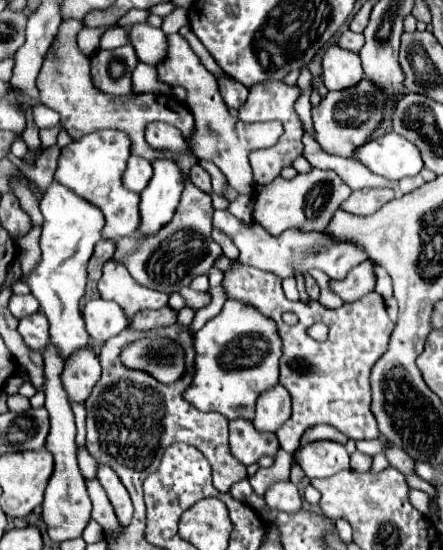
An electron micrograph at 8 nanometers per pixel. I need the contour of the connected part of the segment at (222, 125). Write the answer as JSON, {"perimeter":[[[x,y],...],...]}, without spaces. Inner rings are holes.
{"perimeter":[[[180,34],[168,36],[166,58],[156,66],[160,82],[168,86],[182,86],[188,92],[188,106],[196,120],[196,136],[190,138],[192,150],[196,150],[198,158],[212,160],[228,180],[228,186],[238,194],[250,194],[254,188],[252,168],[248,164],[248,154],[256,148],[270,148],[282,136],[282,128],[278,122],[256,122],[246,124],[228,114],[228,108],[220,96],[218,80],[202,66],[200,58],[188,46],[188,42]]]}

